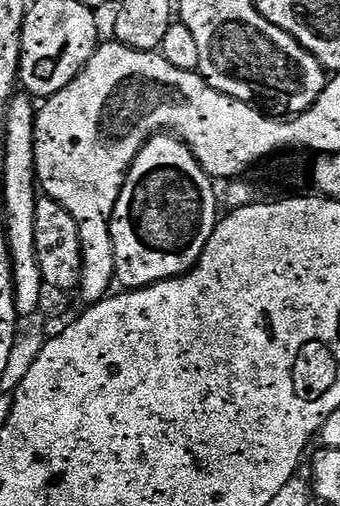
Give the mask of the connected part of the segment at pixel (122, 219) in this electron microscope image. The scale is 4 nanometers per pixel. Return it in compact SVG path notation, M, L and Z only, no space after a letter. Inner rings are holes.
M159 134L140 150L132 162L120 198L110 219L112 250L114 251L114 279L123 289L147 288L162 280L171 280L190 272L198 265L208 238L212 238L220 219L215 181L200 166L192 150L173 134Z

